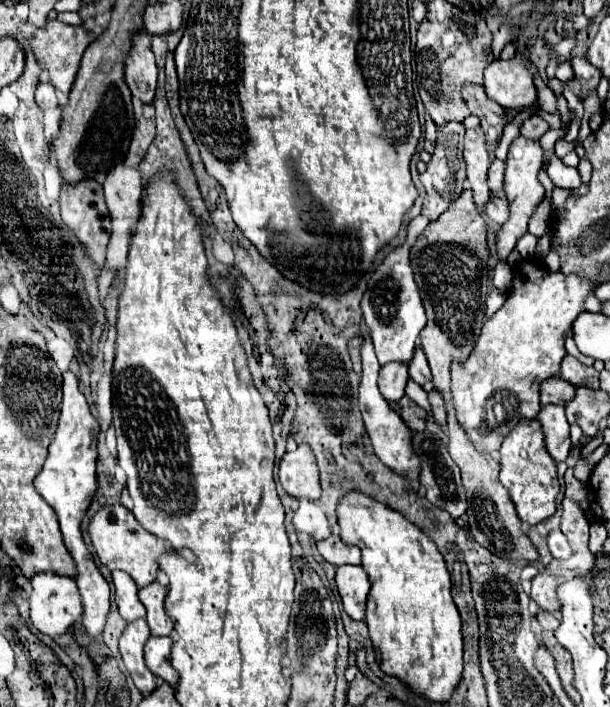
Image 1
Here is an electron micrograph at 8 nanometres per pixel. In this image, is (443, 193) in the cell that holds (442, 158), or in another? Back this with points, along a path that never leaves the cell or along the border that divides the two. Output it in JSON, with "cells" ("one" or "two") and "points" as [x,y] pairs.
{"cells":"one","points":[[448,174]]}

